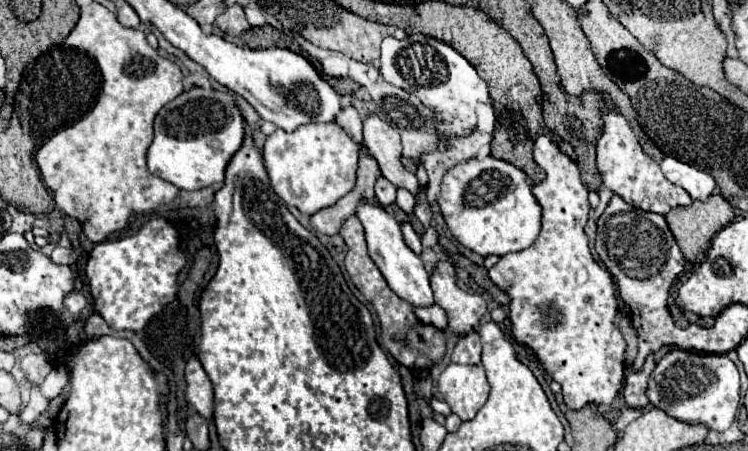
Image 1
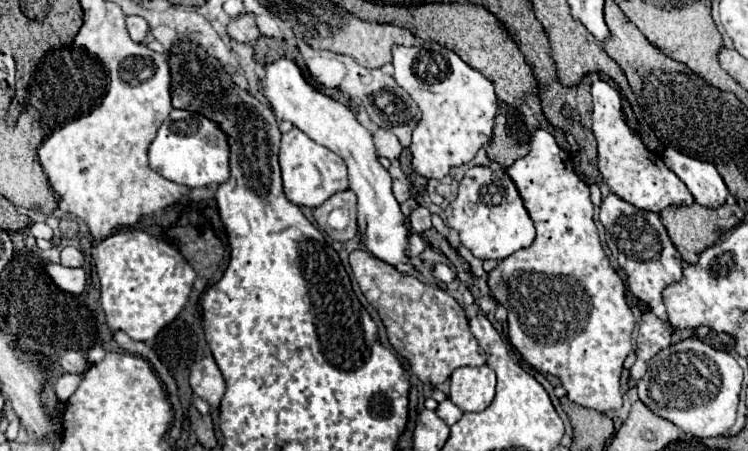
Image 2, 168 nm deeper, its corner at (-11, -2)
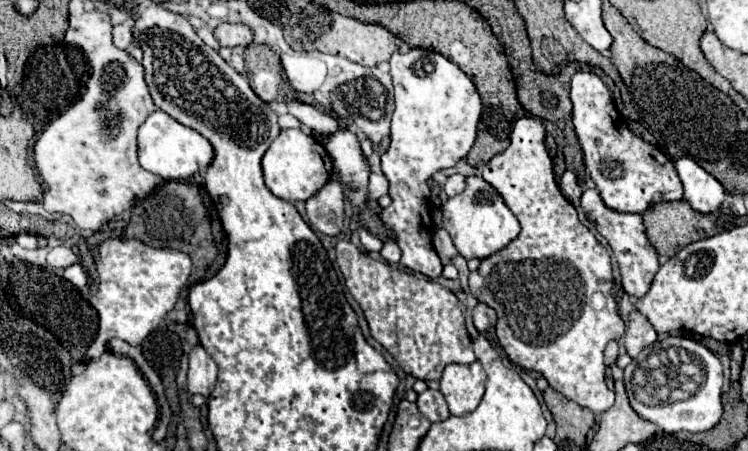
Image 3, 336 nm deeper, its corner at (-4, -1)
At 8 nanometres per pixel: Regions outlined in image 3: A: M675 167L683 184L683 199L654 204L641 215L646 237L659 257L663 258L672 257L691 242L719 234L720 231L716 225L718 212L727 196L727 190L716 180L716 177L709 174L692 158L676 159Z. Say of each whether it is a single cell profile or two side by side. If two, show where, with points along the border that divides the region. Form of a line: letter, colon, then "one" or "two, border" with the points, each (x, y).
A: two, border (682, 199), (697, 212), (717, 213)

